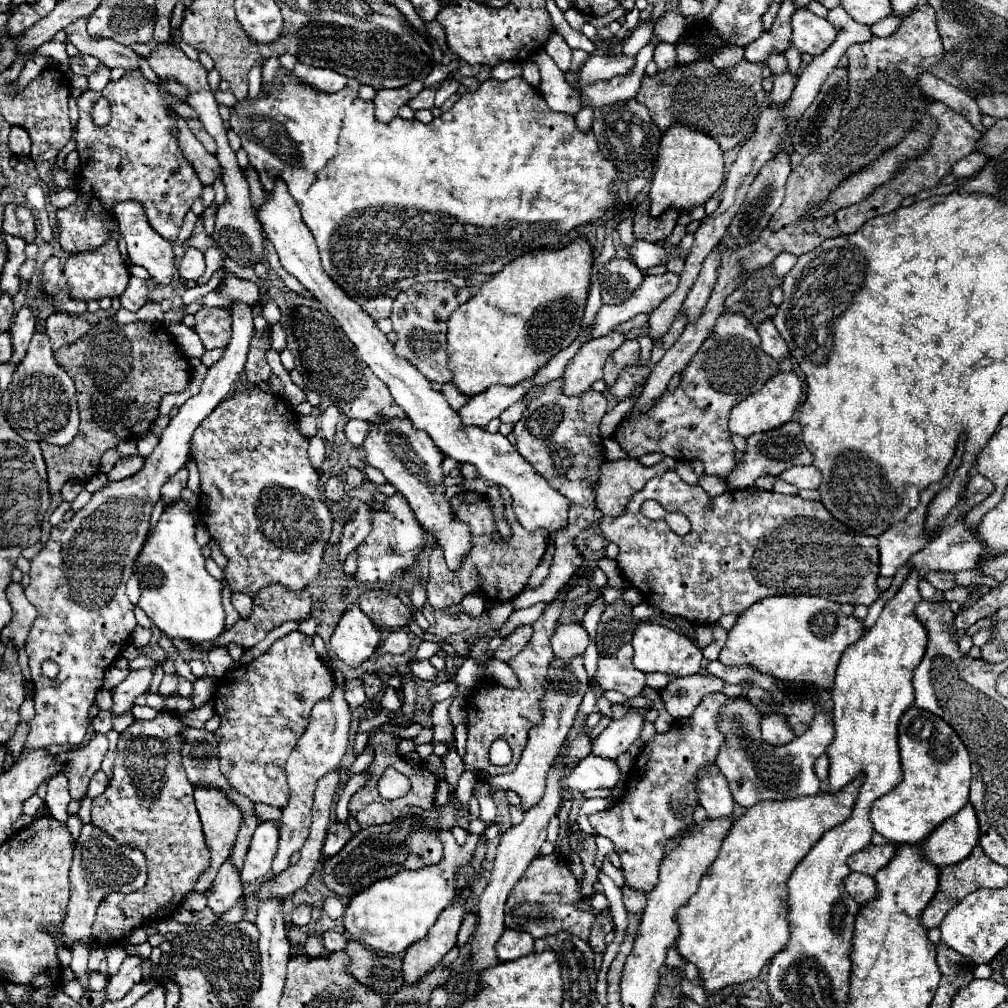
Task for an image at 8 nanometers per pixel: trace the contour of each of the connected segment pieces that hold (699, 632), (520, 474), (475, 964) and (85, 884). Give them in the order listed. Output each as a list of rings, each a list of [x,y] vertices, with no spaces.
[[[706,624],[696,626],[696,646],[698,646],[698,650],[708,646],[708,642],[712,642],[712,628],[706,626]]]
[[[276,182],[276,188],[272,194],[266,196],[266,202],[260,210],[256,210],[256,216],[262,224],[262,228],[270,234],[270,240],[274,242],[274,248],[278,252],[282,268],[292,274],[316,300],[320,300],[326,310],[338,320],[344,334],[352,340],[356,346],[360,358],[370,366],[370,370],[388,386],[392,398],[400,404],[400,408],[408,414],[412,420],[412,426],[418,430],[424,430],[436,446],[452,460],[456,462],[470,462],[478,468],[478,474],[498,486],[506,486],[514,498],[512,508],[518,516],[518,522],[524,528],[544,528],[548,534],[556,534],[568,524],[568,506],[570,502],[556,490],[548,486],[548,482],[534,472],[534,468],[520,458],[518,450],[510,444],[510,440],[502,434],[490,434],[484,428],[476,426],[464,426],[460,422],[460,416],[450,408],[444,394],[434,390],[432,382],[416,370],[408,360],[394,354],[392,342],[388,342],[386,334],[378,330],[376,322],[364,314],[364,308],[356,304],[352,298],[348,298],[334,280],[324,272],[318,256],[318,246],[310,234],[310,230],[304,226],[300,218],[300,210],[294,202],[294,198],[288,194],[284,182]]]
[[[584,724],[582,730],[580,730],[580,734],[572,742],[566,742],[566,756],[562,758],[562,762],[558,762],[556,766],[550,768],[548,778],[546,778],[546,792],[544,792],[542,800],[532,810],[528,810],[524,814],[524,820],[518,826],[512,826],[500,838],[498,854],[496,854],[496,860],[494,860],[490,882],[488,882],[488,886],[482,892],[480,902],[478,902],[478,918],[480,920],[478,920],[478,926],[476,926],[476,934],[472,938],[472,964],[470,964],[470,974],[472,976],[468,978],[468,984],[466,984],[466,996],[468,998],[474,998],[476,992],[480,990],[480,974],[486,968],[490,968],[490,966],[494,966],[494,964],[500,962],[496,958],[494,944],[498,942],[500,934],[504,932],[504,904],[506,904],[506,898],[508,898],[510,890],[522,878],[522,874],[528,868],[528,864],[538,856],[540,846],[546,840],[546,826],[548,826],[550,818],[556,816],[558,810],[560,810],[560,802],[562,802],[562,796],[560,796],[560,790],[562,790],[560,780],[566,776],[566,768],[570,768],[576,762],[584,760],[586,756],[590,756],[590,752],[592,752],[592,742],[586,736],[586,724]]]
[[[92,824],[82,826],[82,834],[78,838],[78,844],[74,848],[74,860],[70,868],[70,902],[68,912],[62,922],[62,936],[64,946],[68,950],[74,948],[74,944],[92,944],[92,922],[98,904],[110,894],[110,892],[134,892],[140,890],[146,884],[146,858],[140,850],[134,848],[120,848],[112,838],[108,838],[100,828],[94,828]]]

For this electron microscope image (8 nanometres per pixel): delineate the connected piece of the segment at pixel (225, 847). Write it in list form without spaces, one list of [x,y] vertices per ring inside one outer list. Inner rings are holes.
[[[196,786],[196,790],[194,790],[194,800],[196,800],[196,808],[198,808],[198,814],[200,814],[200,820],[202,820],[206,844],[208,844],[208,848],[210,848],[210,852],[212,852],[212,864],[210,864],[210,868],[198,878],[198,882],[196,882],[196,886],[194,886],[194,892],[204,894],[204,892],[212,886],[212,882],[214,882],[214,878],[216,878],[220,866],[222,866],[222,864],[228,860],[228,856],[232,854],[232,848],[234,848],[234,844],[236,844],[236,836],[238,836],[238,830],[240,830],[240,822],[242,822],[242,812],[240,812],[240,808],[238,808],[224,792],[220,792],[218,788]]]

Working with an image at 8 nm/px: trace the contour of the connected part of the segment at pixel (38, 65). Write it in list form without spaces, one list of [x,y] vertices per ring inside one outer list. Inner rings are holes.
[[[32,56],[32,58],[28,58],[28,62],[24,64],[18,80],[14,82],[16,92],[24,90],[24,86],[28,86],[28,82],[32,82],[46,68],[46,62],[48,62],[48,58],[44,58],[44,56]]]

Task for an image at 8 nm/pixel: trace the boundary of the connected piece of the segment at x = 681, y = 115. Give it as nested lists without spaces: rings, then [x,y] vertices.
[[[710,60],[694,66],[674,66],[658,70],[654,76],[644,74],[636,100],[648,106],[654,124],[666,132],[672,124],[682,124],[712,136],[720,148],[732,150],[742,144],[754,130],[766,92],[762,90],[762,64],[742,60],[732,70],[716,70]]]

